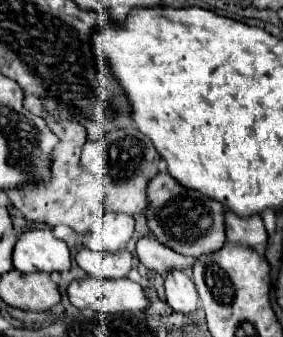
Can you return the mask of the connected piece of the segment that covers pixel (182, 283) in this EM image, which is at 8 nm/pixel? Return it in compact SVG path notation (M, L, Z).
M170 272L166 276L166 302L182 314L192 314L198 310L198 292L190 276L184 272Z

